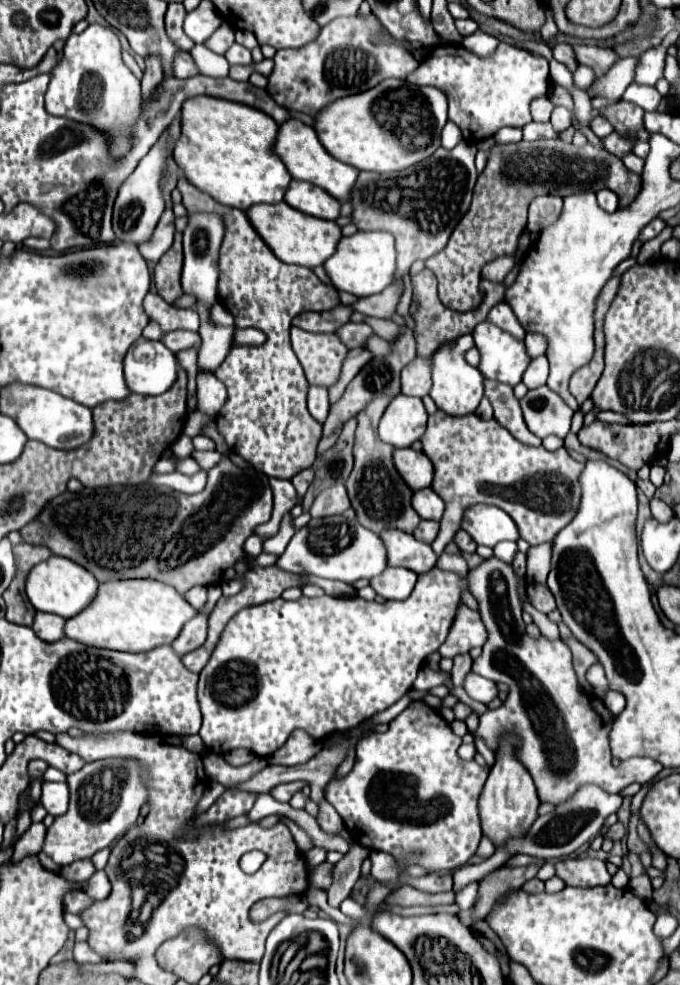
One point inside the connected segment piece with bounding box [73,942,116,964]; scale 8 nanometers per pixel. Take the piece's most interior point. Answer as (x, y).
(82, 953)

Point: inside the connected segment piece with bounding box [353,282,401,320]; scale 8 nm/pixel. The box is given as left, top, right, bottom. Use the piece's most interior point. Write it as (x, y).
(383, 305)

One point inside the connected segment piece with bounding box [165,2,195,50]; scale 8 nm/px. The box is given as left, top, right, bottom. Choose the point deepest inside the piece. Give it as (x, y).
(175, 15)

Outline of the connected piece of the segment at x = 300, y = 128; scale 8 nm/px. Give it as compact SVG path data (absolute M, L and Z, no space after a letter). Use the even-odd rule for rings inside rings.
M289 118L283 124L279 124L279 132L277 132L277 146L273 146L273 150L277 150L277 156L281 158L281 162L285 162L285 168L289 170L291 178L295 180L305 180L311 182L319 188L323 188L325 192L329 192L333 198L345 202L345 198L349 198L351 188L357 180L359 170L339 162L337 158L333 158L319 142L315 130L307 124L303 124L301 120Z

